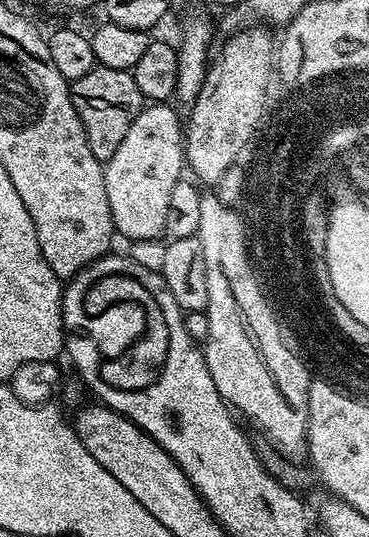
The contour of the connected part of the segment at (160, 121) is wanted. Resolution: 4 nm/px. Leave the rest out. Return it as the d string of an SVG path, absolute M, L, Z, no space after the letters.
M151 102L133 118L121 146L117 146L113 158L105 162L105 195L109 197L109 210L113 214L115 231L127 242L136 240L159 240L167 230L169 197L173 186L185 172L185 132L181 127L181 116L171 109L167 102Z

